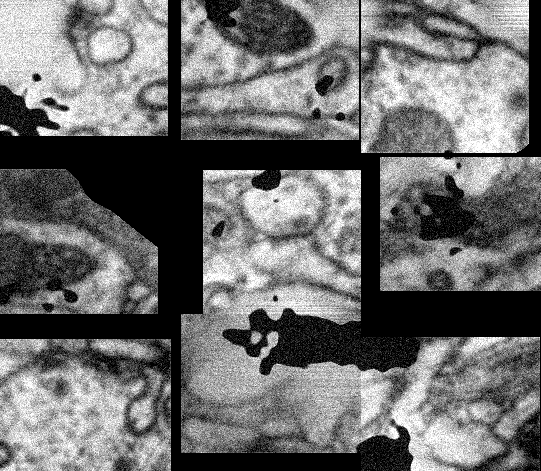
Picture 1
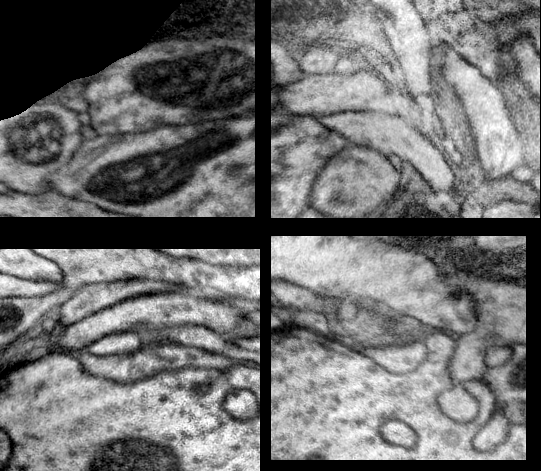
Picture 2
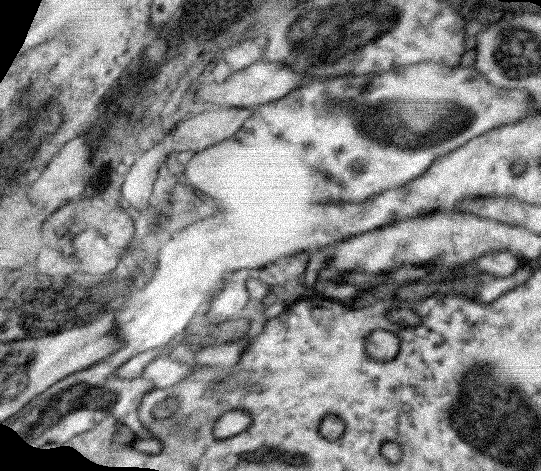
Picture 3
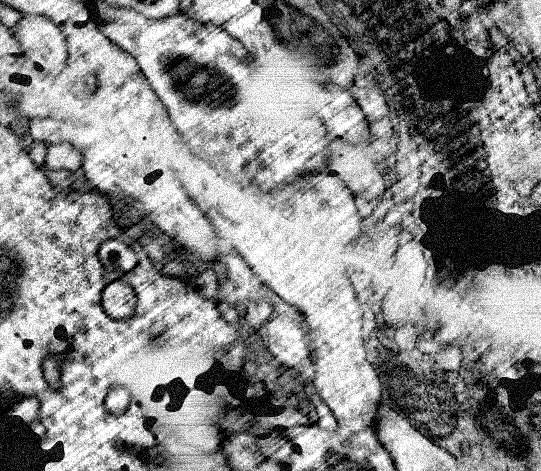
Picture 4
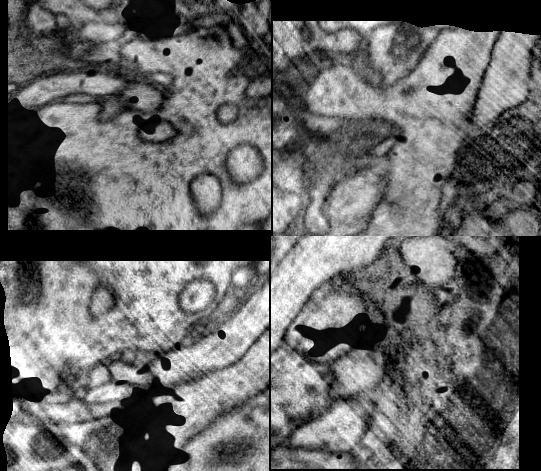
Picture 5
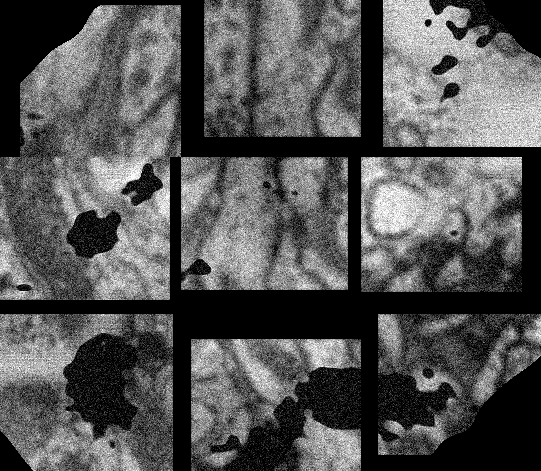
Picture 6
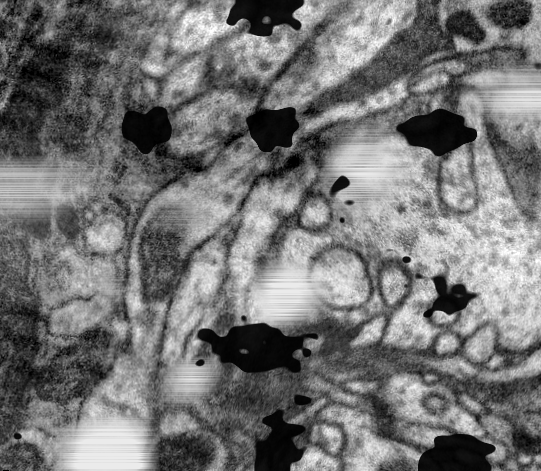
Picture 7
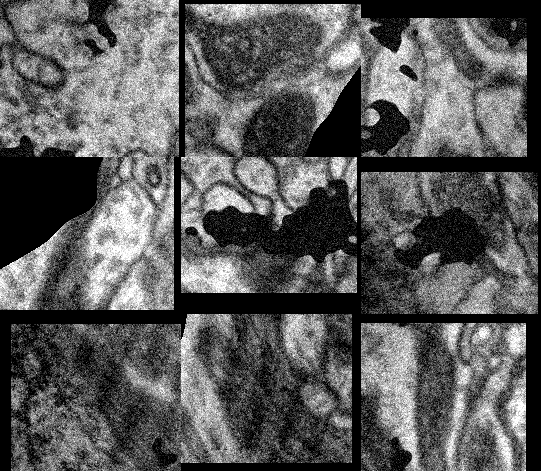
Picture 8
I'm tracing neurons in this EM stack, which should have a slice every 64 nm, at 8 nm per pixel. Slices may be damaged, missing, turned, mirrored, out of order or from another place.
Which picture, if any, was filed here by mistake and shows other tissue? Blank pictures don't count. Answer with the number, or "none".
none

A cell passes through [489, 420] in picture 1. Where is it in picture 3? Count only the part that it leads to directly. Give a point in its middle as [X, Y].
[242, 56]

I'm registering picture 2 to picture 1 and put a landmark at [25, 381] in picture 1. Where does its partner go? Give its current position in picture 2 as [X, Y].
[355, 362]

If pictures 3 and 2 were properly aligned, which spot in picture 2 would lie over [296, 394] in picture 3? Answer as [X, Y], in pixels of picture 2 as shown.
[341, 419]

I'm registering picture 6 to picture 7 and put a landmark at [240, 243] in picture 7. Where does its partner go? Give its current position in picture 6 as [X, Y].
[306, 249]

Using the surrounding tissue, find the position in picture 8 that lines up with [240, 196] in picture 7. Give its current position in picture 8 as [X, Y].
[469, 117]

